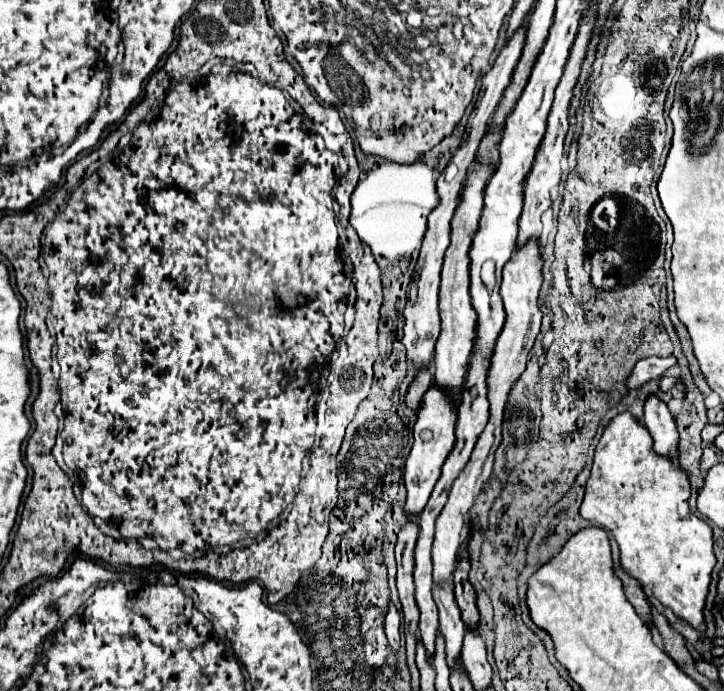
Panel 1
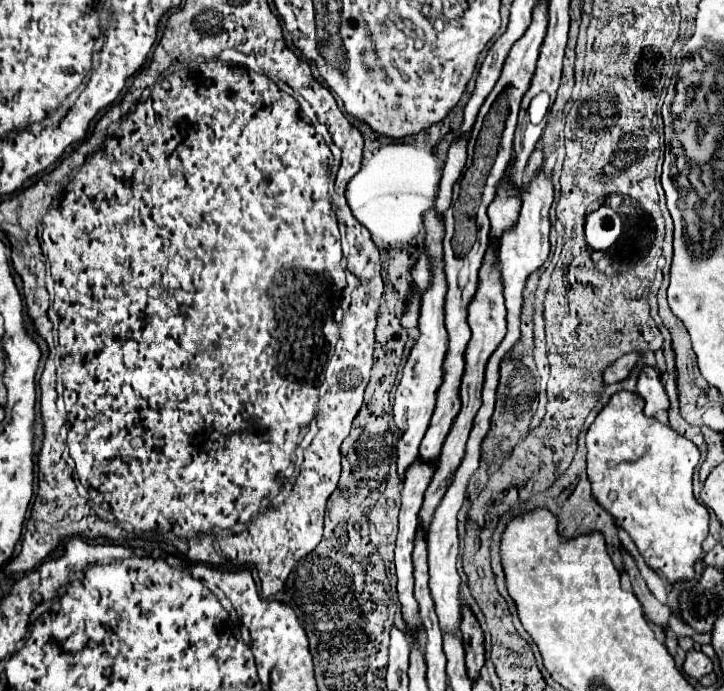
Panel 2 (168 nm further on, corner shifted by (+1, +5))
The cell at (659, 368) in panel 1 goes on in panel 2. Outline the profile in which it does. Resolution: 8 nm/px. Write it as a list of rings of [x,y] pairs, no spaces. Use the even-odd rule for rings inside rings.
[[[629,353],[629,355],[623,355],[621,359],[617,359],[617,363],[613,365],[613,367],[607,367],[605,369],[605,375],[603,375],[603,381],[607,383],[607,385],[611,385],[611,383],[621,383],[623,379],[627,379],[629,377],[629,373],[631,373],[631,369],[637,365],[637,361],[641,359],[643,355],[641,353]]]

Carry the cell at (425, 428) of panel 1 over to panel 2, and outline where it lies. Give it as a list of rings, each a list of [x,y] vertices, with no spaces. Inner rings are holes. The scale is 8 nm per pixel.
[[[415,459],[407,469],[403,477],[403,487],[401,487],[401,511],[399,511],[399,535],[397,535],[397,547],[395,547],[395,565],[397,565],[397,591],[399,591],[399,601],[403,605],[403,619],[409,625],[409,631],[413,627],[419,627],[419,609],[417,601],[413,599],[413,563],[411,563],[411,553],[413,553],[413,541],[415,541],[415,529],[419,525],[419,509],[423,503],[423,495],[427,485],[431,483],[431,477],[437,469],[437,461],[423,461]]]

